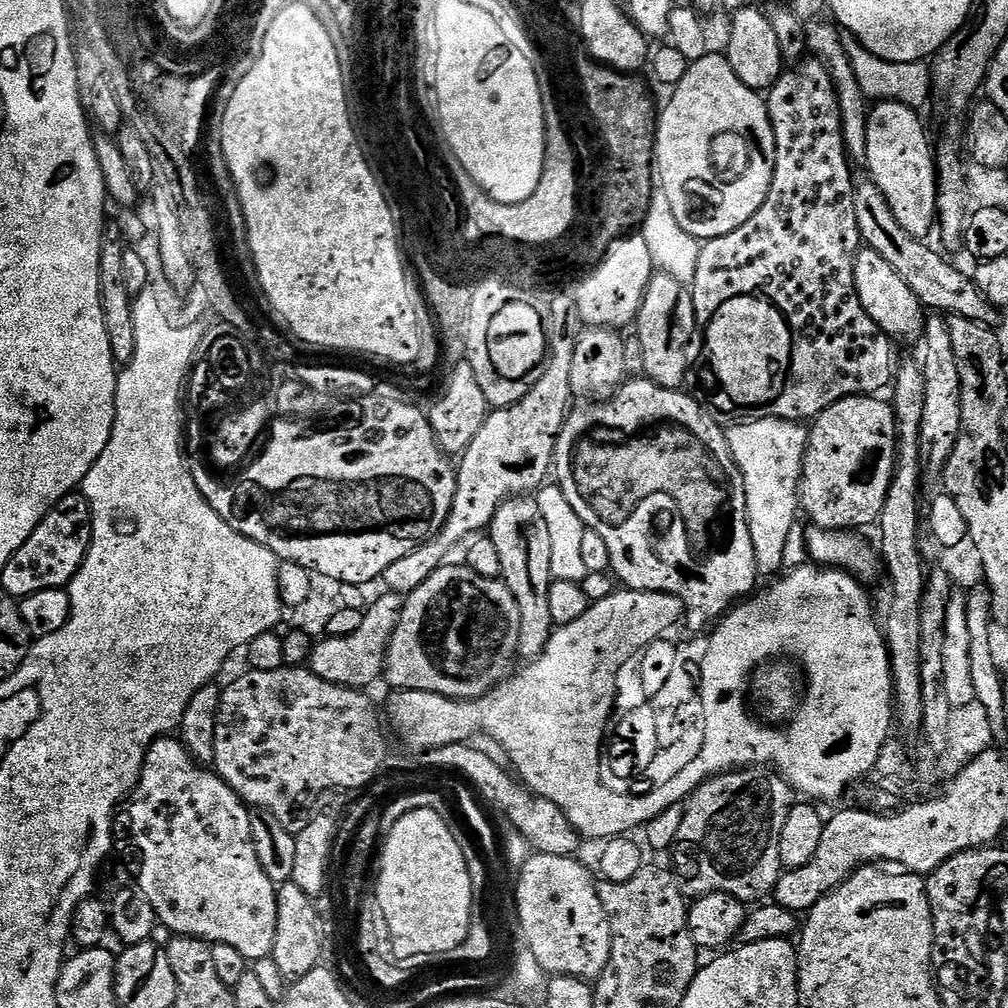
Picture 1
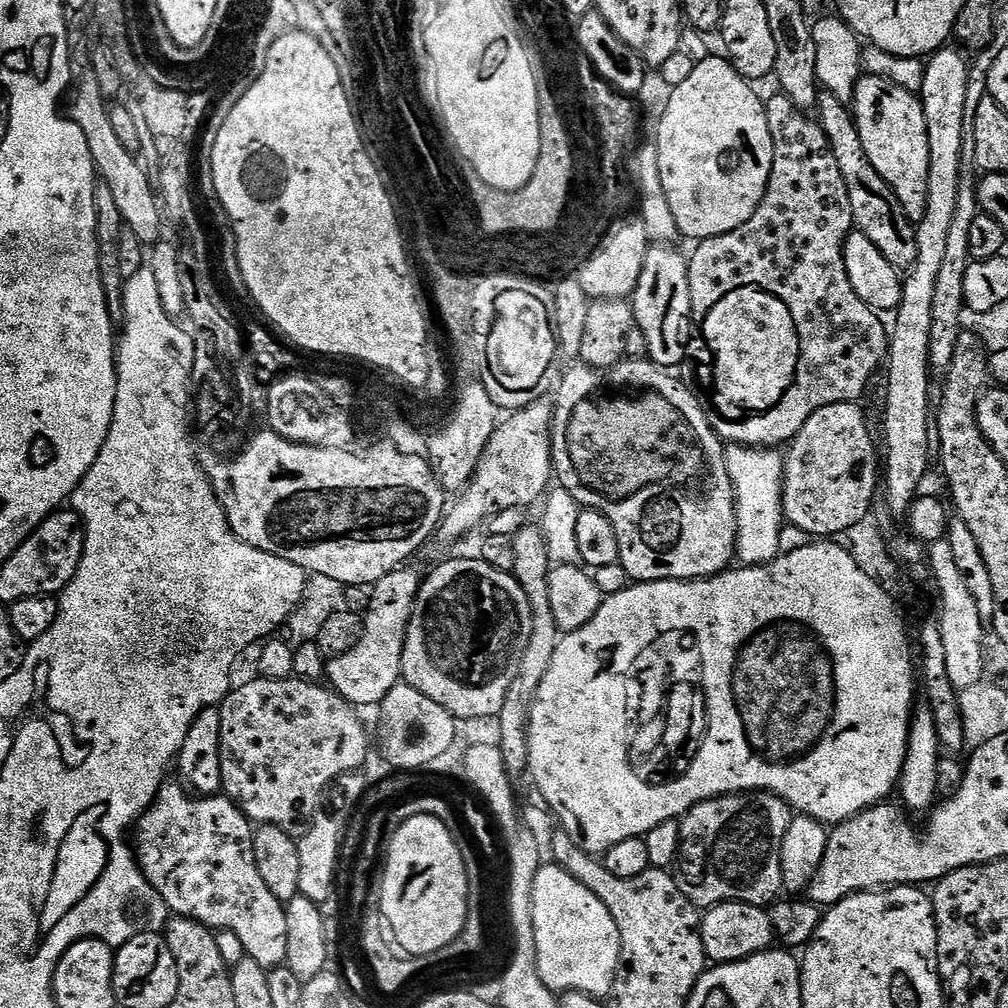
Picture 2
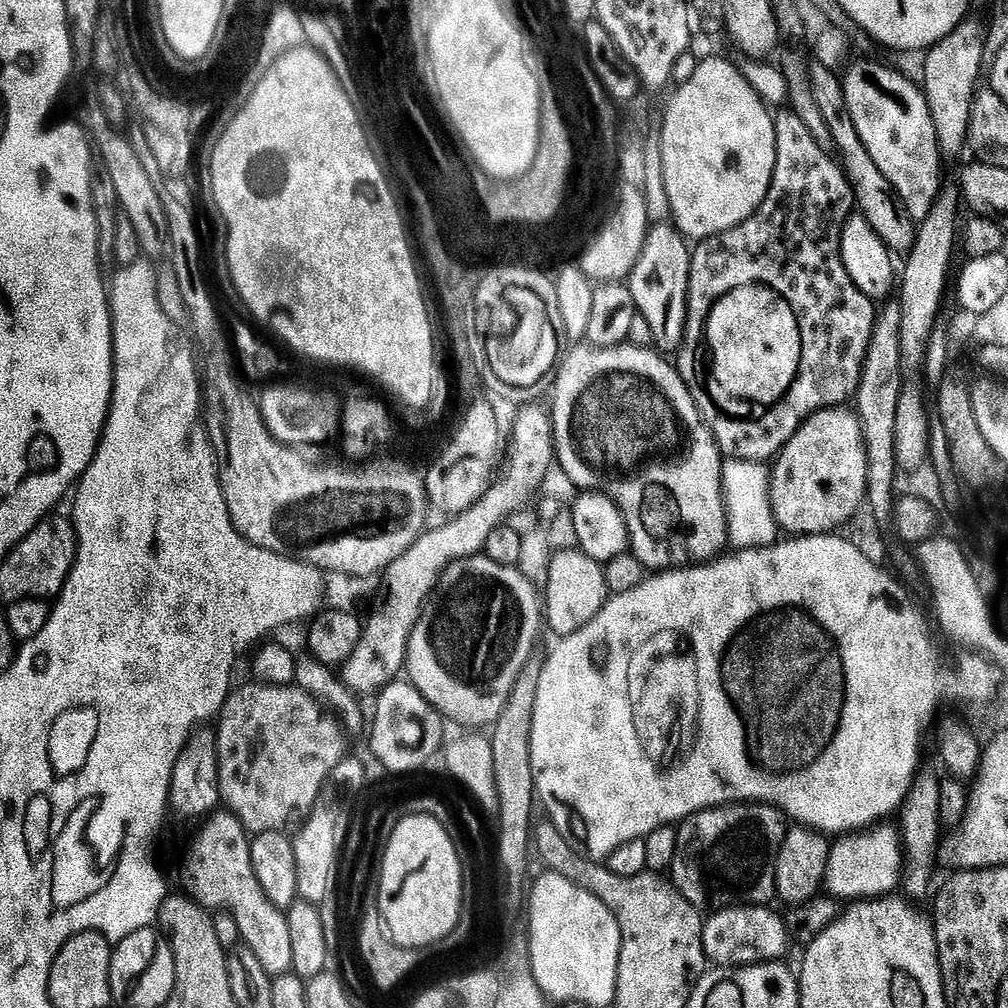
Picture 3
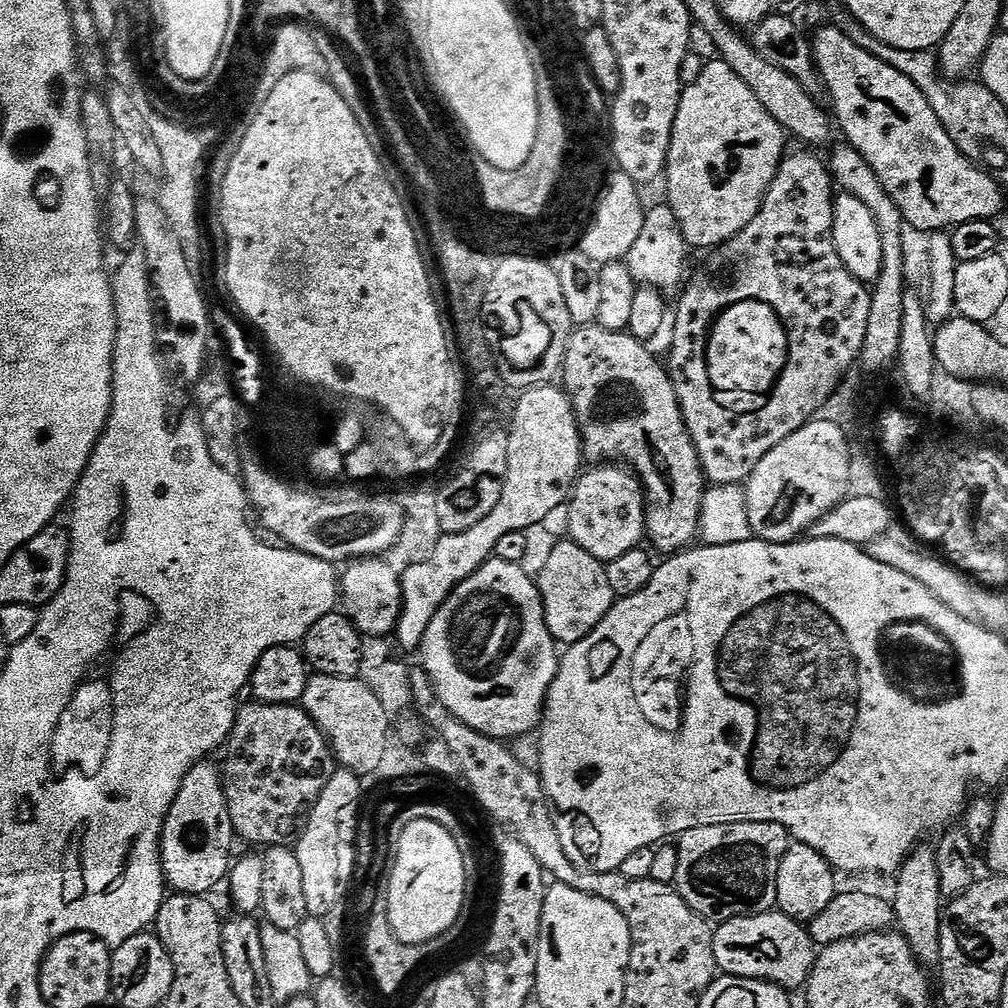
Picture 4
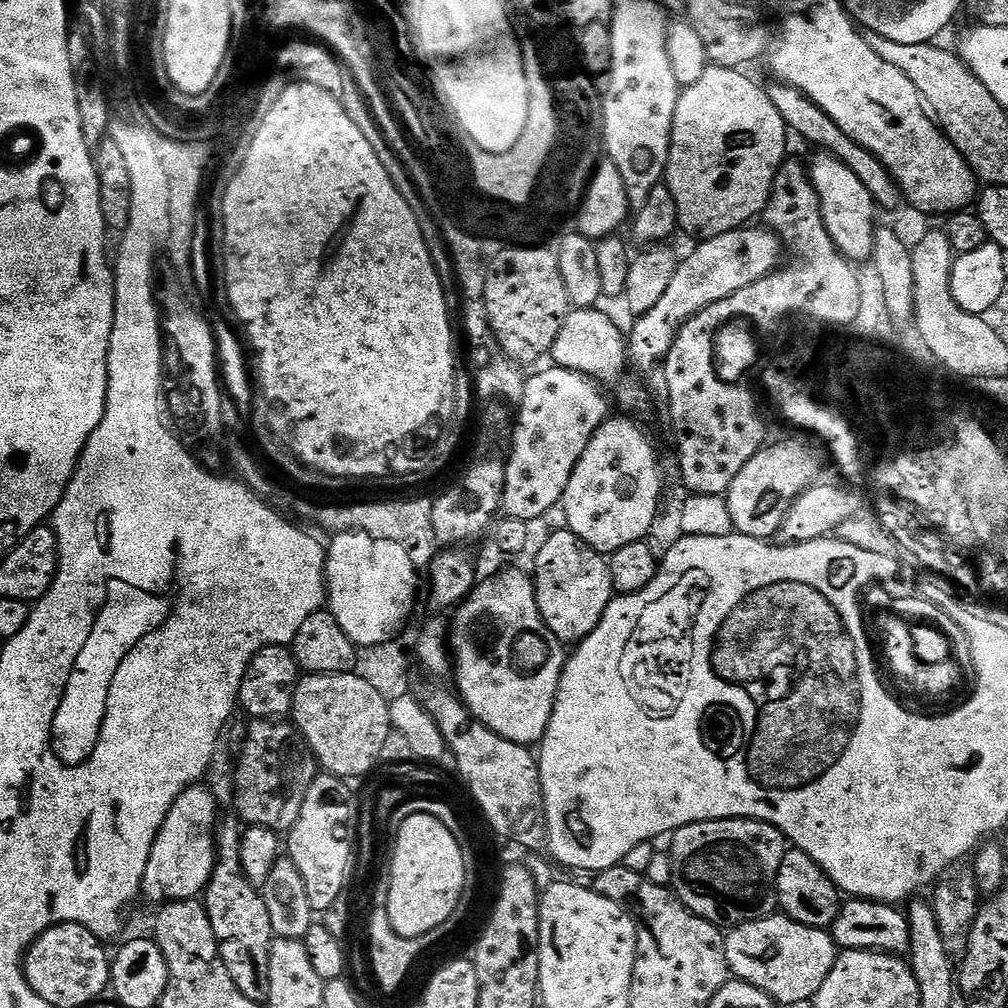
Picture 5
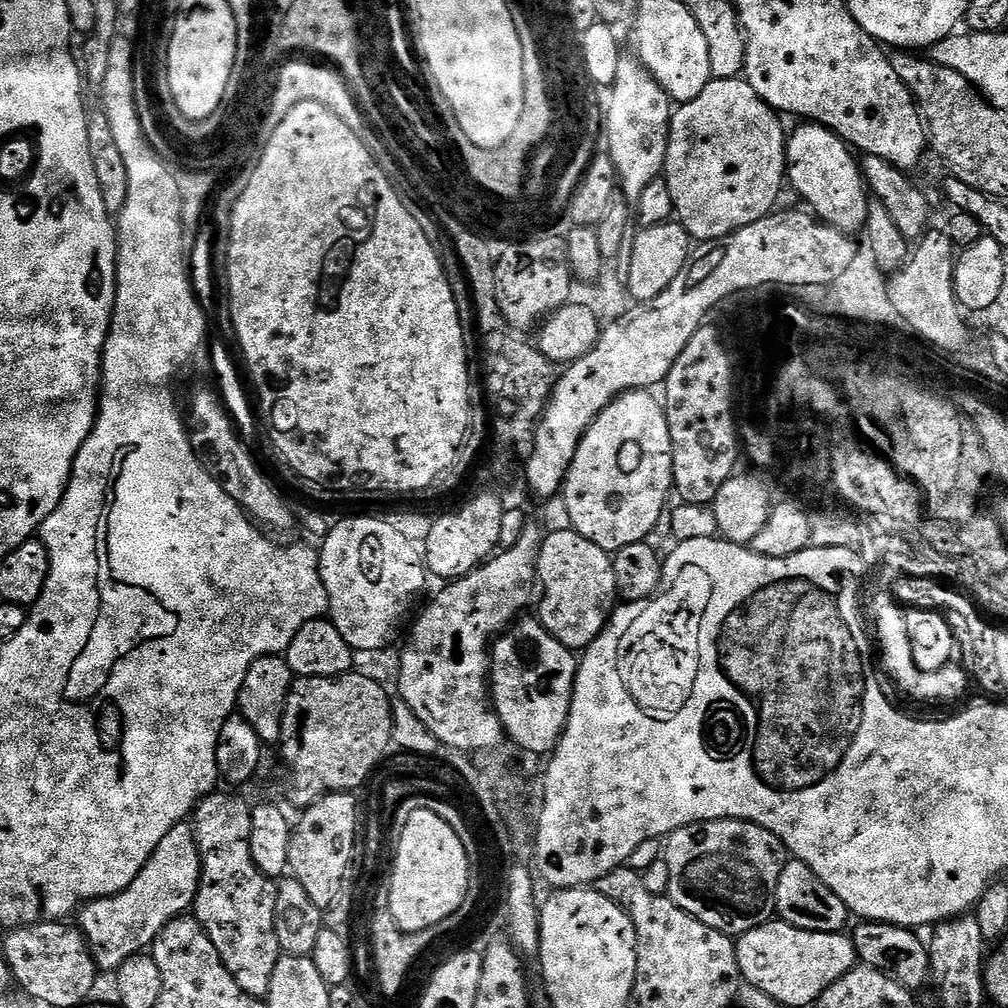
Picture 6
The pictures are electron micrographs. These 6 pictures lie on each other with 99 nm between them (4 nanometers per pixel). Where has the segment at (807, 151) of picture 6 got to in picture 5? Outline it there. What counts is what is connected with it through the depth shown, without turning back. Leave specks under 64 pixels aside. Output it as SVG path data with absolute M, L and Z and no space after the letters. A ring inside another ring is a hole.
M820 154L817 157L817 160L810 164L810 175L814 190L820 199L826 230L834 246L850 262L871 261L878 227L876 199L872 197L870 190L866 190L866 186L862 186L862 178L858 178L858 174L850 170L850 166L846 166L838 158L827 154Z

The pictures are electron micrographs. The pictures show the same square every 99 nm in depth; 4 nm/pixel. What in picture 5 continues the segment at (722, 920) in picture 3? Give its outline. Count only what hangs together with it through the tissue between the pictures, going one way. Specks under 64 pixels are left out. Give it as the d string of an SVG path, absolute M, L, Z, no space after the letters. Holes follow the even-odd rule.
M783 914L731 929L724 937L724 949L729 973L737 981L762 990L780 1006L809 1003L815 998L838 955L831 931L802 926Z

